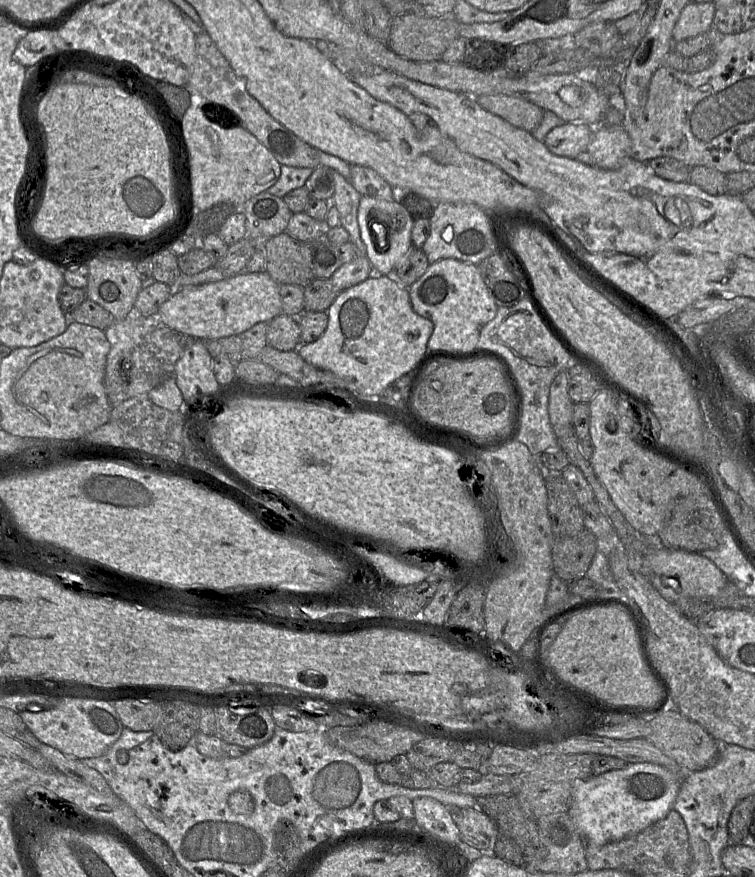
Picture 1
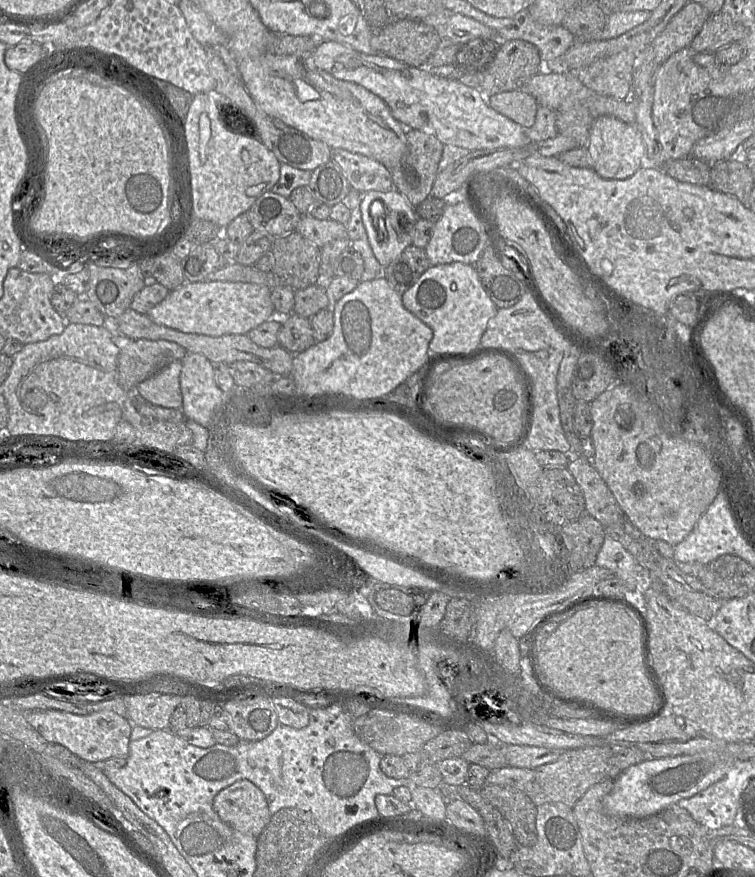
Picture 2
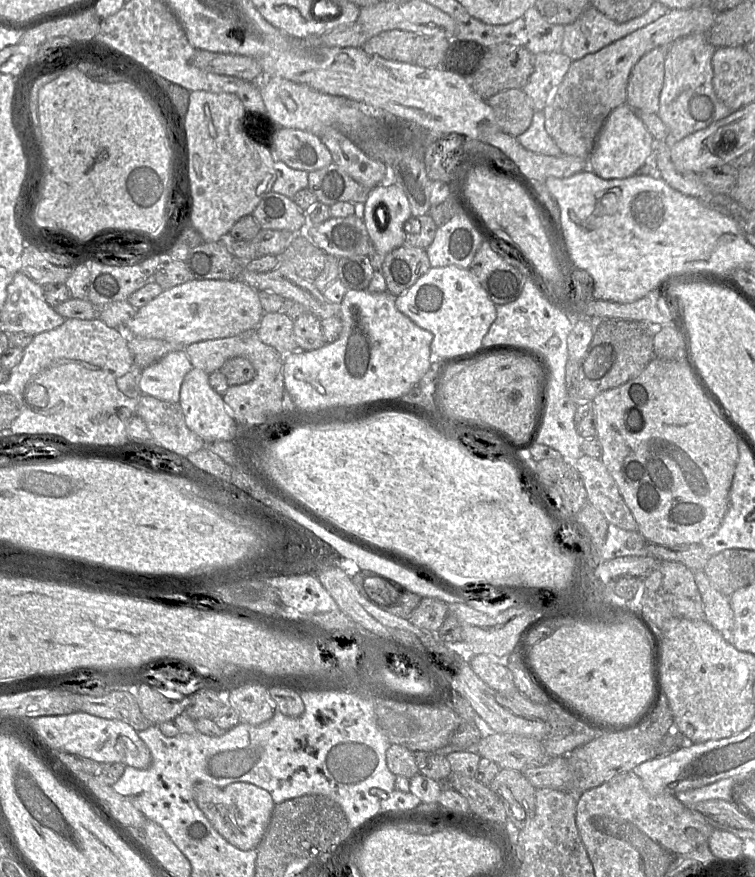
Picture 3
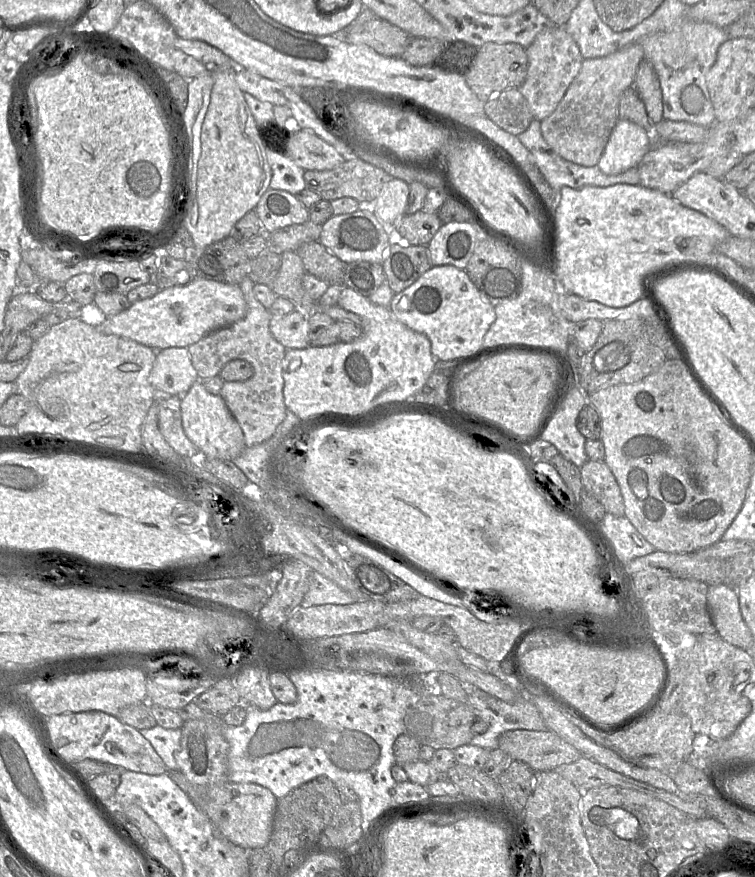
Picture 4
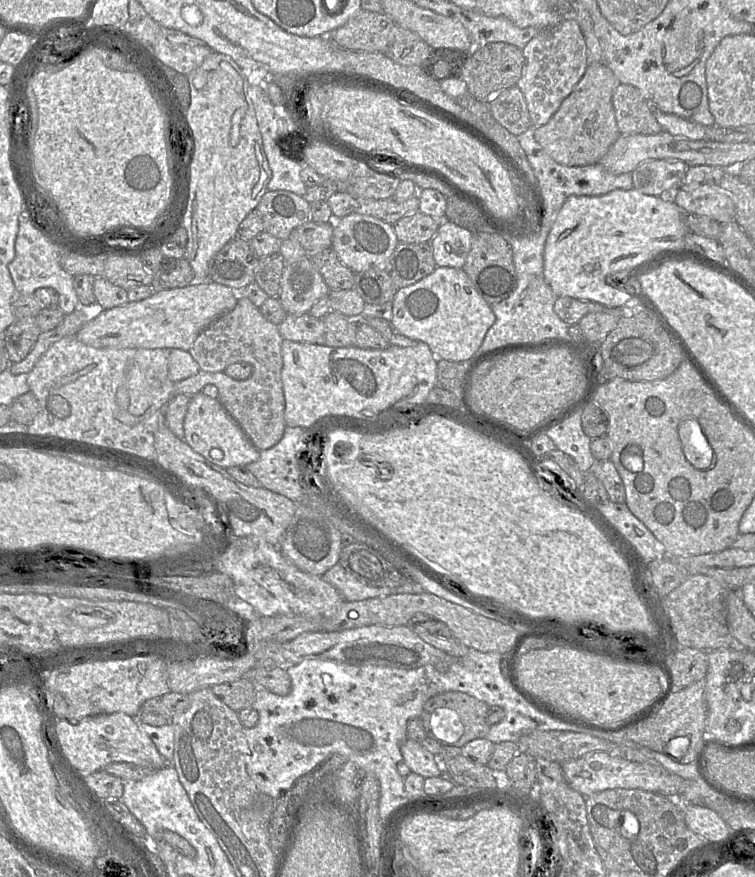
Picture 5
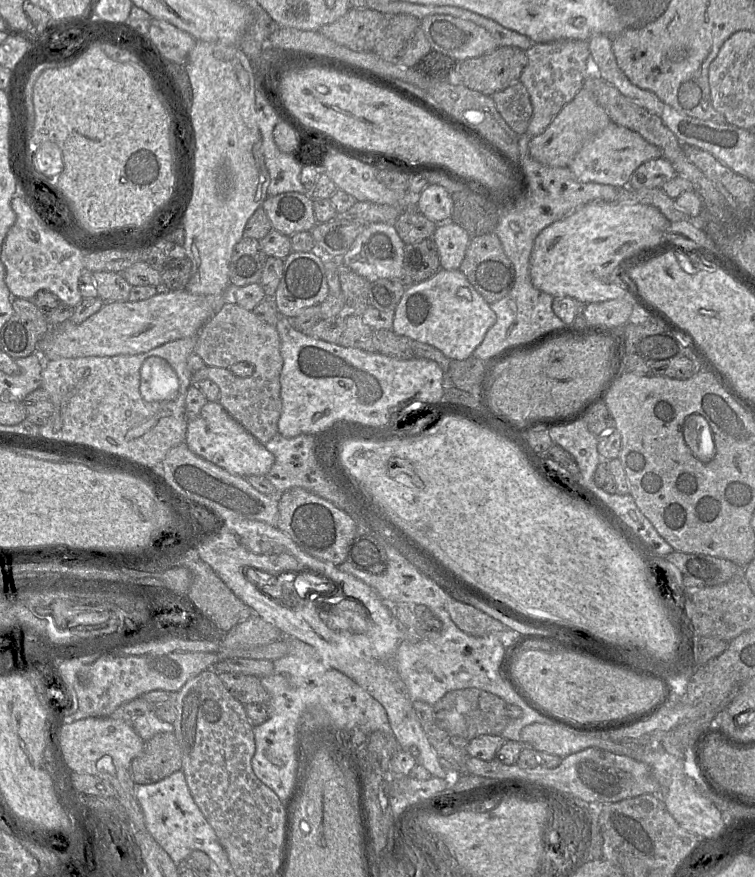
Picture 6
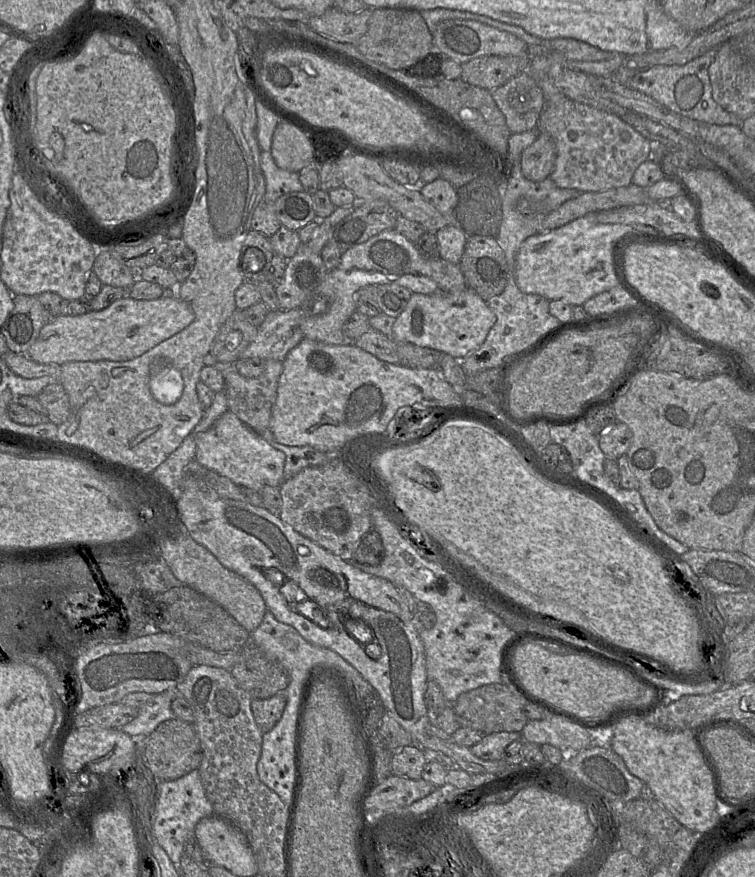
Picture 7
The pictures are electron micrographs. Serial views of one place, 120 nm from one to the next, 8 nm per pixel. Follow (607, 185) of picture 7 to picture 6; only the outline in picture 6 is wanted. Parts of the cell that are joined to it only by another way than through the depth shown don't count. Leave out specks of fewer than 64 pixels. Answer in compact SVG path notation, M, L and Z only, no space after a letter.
M610 122L582 145L567 167L579 182L623 188L628 185L632 174L640 165L662 156L661 150L639 133Z

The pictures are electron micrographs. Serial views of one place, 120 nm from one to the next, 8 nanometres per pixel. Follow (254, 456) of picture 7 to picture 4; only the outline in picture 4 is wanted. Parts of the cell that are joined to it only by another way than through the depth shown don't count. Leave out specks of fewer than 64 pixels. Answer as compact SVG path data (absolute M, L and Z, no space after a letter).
M201 380L181 397L182 427L188 439L199 449L200 457L233 461L246 448L243 431L220 395L210 394Z

